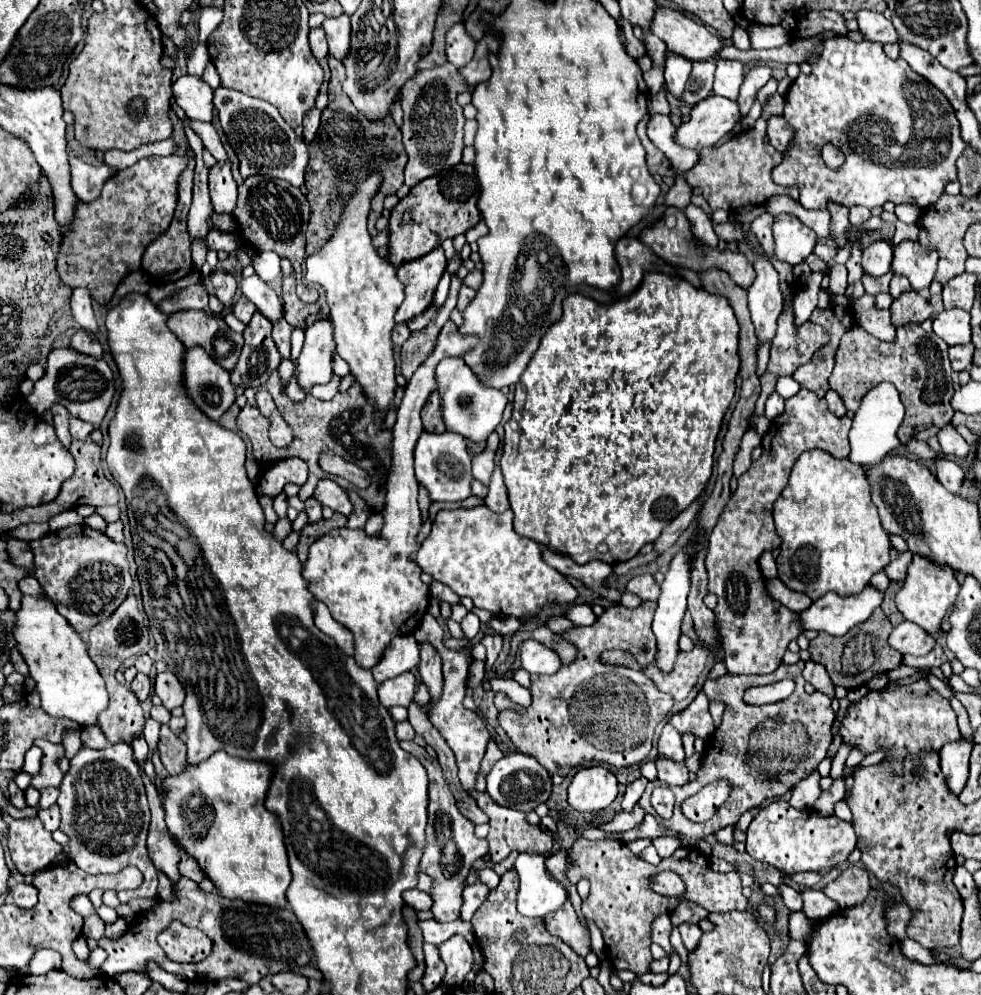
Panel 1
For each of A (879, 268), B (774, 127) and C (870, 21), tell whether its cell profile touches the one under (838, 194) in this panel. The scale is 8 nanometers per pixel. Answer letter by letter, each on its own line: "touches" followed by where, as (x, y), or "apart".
A: apart
B: touches (792, 132)
C: touches (875, 41)

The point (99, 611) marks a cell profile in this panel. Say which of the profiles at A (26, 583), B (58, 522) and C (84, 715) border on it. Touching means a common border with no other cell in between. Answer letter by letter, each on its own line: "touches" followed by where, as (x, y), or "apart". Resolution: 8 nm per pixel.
A: touches (38, 581)
B: touches (66, 527)
C: touches (62, 615)

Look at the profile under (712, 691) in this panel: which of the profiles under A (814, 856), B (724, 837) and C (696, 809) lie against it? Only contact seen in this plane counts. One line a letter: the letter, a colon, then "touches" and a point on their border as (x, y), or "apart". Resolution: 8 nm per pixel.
A: touches (768, 801)
B: touches (722, 828)
C: touches (698, 791)

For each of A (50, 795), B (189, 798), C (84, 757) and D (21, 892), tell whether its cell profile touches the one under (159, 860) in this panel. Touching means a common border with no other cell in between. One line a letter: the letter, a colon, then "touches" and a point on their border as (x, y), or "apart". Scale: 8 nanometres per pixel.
A: apart
B: touches (168, 828)
C: touches (149, 823)
D: apart

